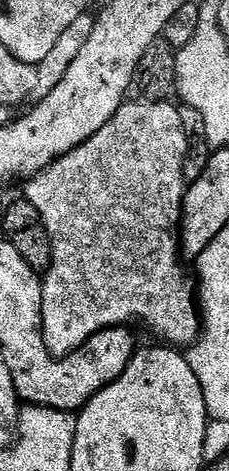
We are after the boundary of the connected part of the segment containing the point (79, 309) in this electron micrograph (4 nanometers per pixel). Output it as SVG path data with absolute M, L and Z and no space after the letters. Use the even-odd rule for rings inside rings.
M125 102L93 138L26 181L25 198L37 206L53 246L53 262L43 280L43 337L56 358L76 352L86 340L107 328L135 324L144 324L171 346L190 346L199 338L197 284L194 279L187 280L183 269L179 234L187 143L179 108L173 105Z

